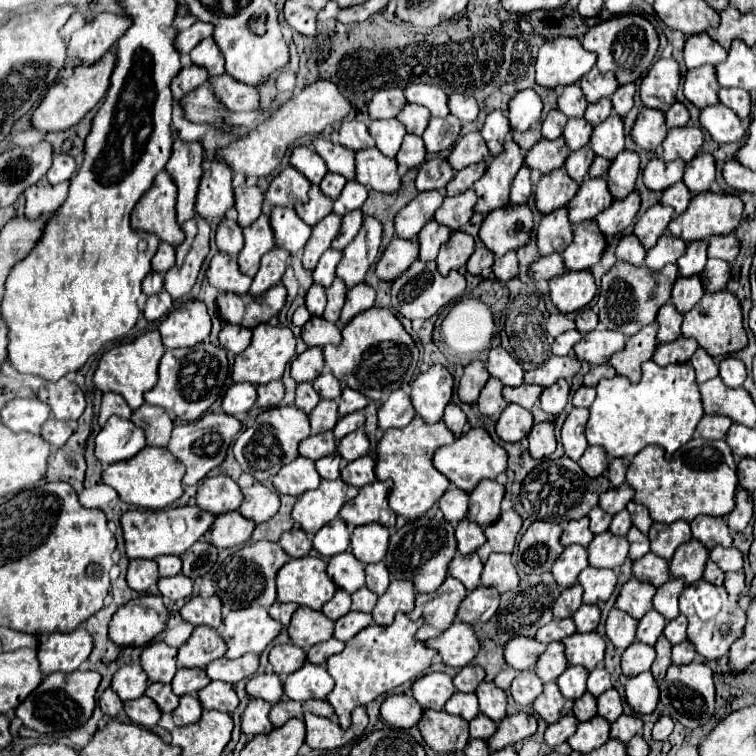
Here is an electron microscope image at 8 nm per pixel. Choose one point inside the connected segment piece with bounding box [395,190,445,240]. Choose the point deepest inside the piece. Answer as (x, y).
(411, 218)

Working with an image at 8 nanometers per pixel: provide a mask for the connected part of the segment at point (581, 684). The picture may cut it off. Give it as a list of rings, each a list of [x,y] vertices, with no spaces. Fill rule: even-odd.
[[[567,666],[567,670],[557,678],[557,686],[561,694],[569,700],[577,700],[585,692],[587,682],[587,670],[579,666]]]

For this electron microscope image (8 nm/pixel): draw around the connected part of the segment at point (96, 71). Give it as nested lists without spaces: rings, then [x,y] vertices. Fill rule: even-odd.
[[[109,50],[101,60],[97,60],[95,64],[79,64],[75,66],[73,74],[69,78],[63,78],[61,82],[57,82],[47,96],[39,102],[39,106],[33,112],[33,126],[43,130],[43,132],[57,132],[57,130],[67,130],[71,126],[75,126],[107,92],[109,88],[109,80],[111,80],[111,72],[115,68],[115,50]]]

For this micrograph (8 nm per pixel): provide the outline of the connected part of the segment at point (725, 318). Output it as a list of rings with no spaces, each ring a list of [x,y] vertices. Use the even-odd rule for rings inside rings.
[[[721,290],[715,294],[705,294],[691,312],[683,314],[683,324],[681,324],[681,334],[687,338],[695,338],[703,350],[707,350],[709,356],[727,356],[743,350],[747,346],[747,334],[743,328],[743,314],[741,314],[741,304],[735,294]]]

